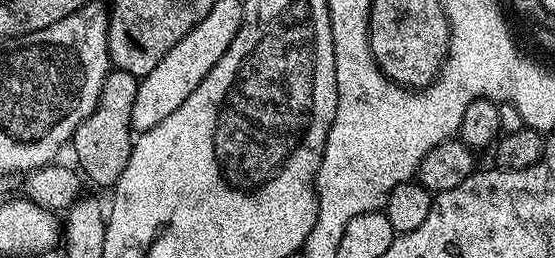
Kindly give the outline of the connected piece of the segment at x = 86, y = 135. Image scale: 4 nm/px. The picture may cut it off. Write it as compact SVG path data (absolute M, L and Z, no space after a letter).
M112 69L105 76L105 84L93 112L88 118L81 120L81 124L75 129L69 150L75 153L74 161L90 185L92 182L95 186L114 187L121 172L125 172L125 164L129 164L133 145L133 100L137 100L139 83L140 79L134 78L129 72Z

